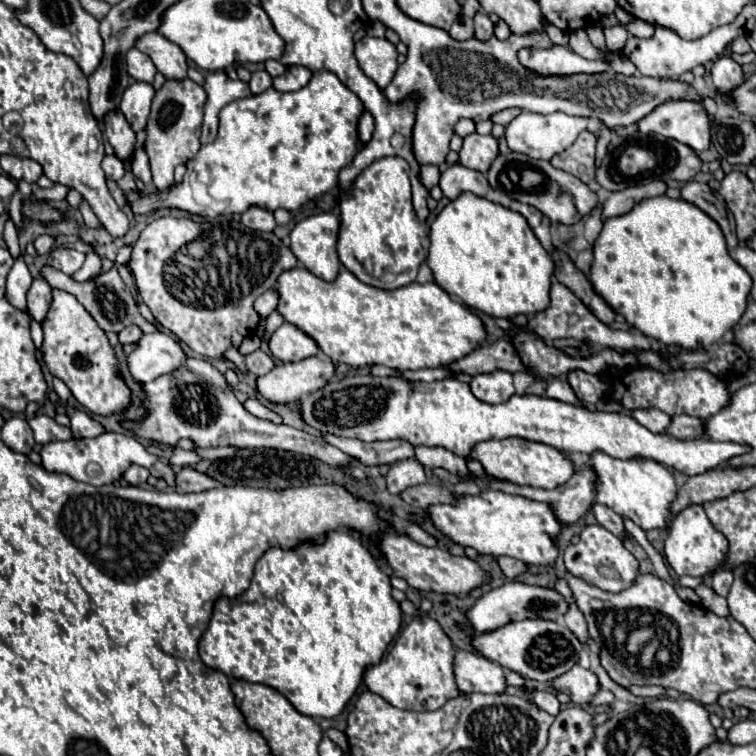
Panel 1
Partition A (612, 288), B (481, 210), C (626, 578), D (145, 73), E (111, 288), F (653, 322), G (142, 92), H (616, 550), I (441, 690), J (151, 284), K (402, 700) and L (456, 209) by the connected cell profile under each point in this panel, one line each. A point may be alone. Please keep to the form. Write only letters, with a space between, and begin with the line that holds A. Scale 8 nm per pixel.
A F
B L
C H
D
E
G
I K
J

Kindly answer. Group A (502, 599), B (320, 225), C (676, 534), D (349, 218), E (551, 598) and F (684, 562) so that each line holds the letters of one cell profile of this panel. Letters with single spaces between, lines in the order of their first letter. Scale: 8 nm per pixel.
A E
B
C F
D

